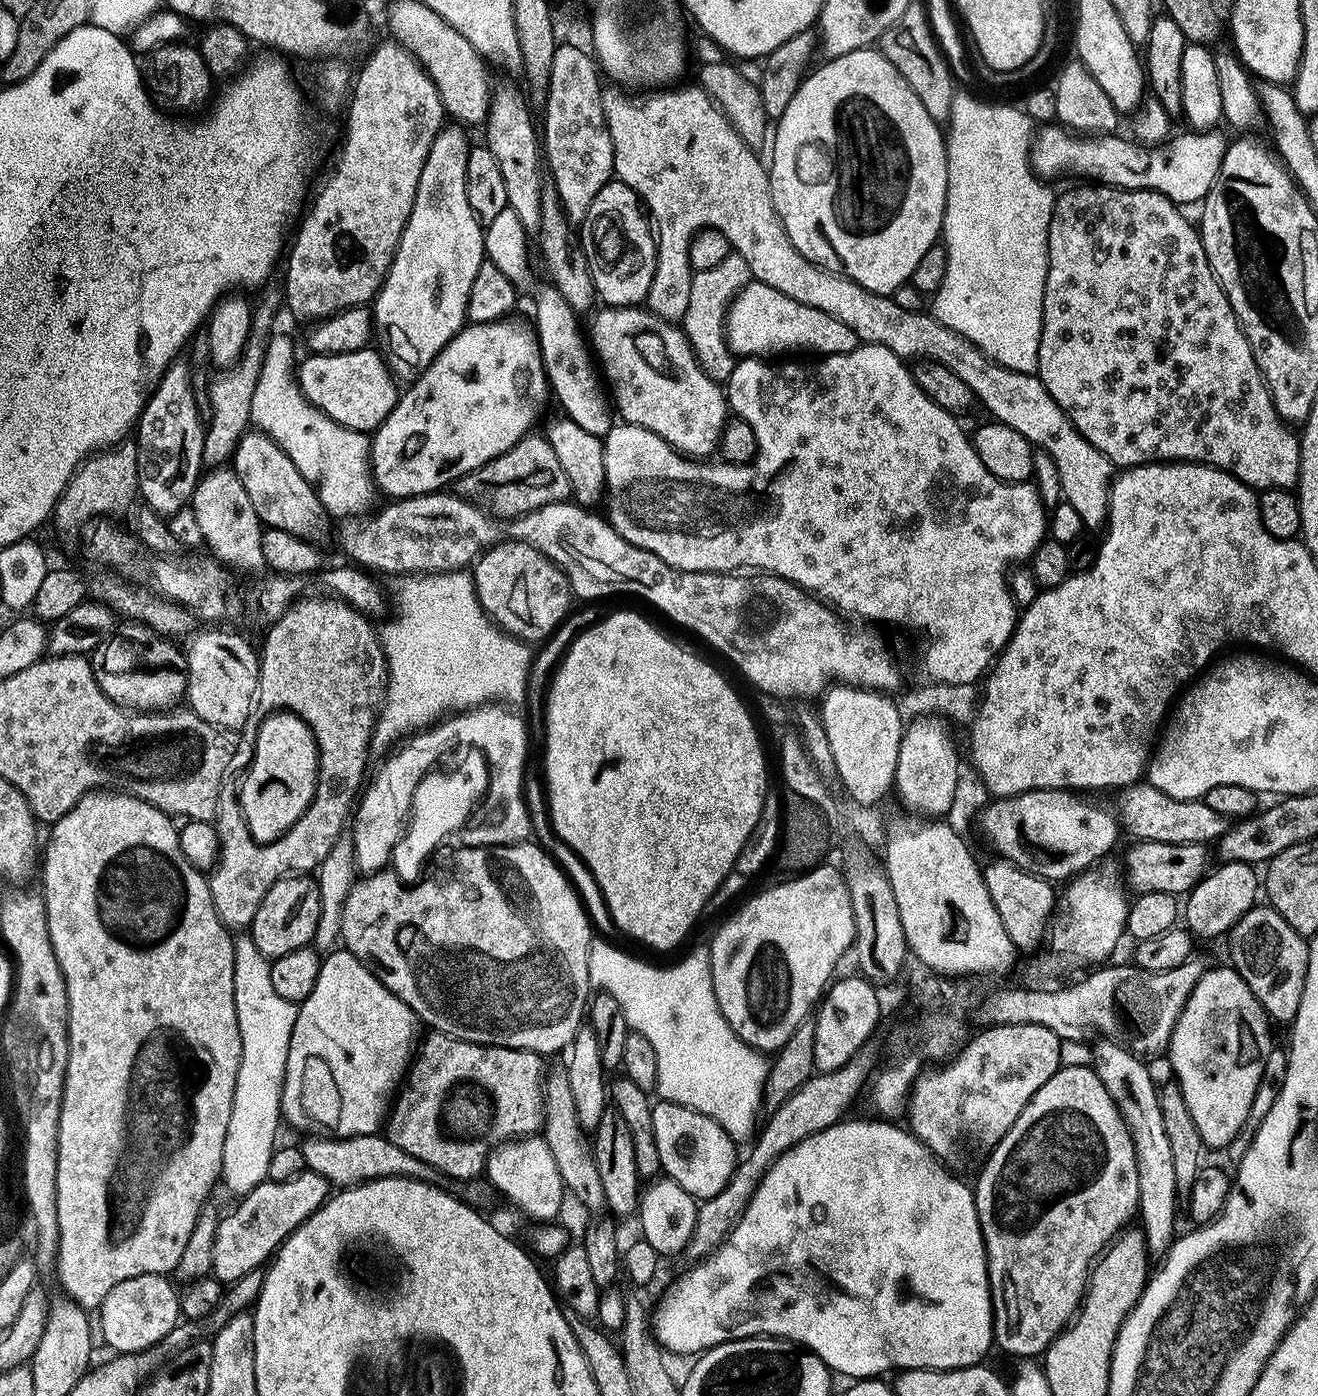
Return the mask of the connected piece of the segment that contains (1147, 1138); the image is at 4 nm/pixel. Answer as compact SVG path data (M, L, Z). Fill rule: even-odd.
M1100 1038L1091 1045L1091 1067L1096 1069L1106 1094L1114 1098L1122 1118L1126 1122L1129 1134L1134 1142L1134 1154L1138 1162L1138 1190L1140 1207L1138 1218L1141 1219L1142 1231L1148 1243L1149 1253L1153 1257L1163 1257L1172 1247L1172 1241L1178 1235L1176 1229L1176 1183L1174 1182L1174 1161L1170 1142L1166 1138L1166 1125L1162 1123L1162 1106L1157 1081L1152 1081L1152 1072L1143 1064L1139 1055L1135 1056L1128 1048L1123 1048L1112 1038Z

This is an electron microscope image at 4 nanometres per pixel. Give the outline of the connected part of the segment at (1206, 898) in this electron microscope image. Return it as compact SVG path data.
M1242 862L1221 863L1220 868L1213 867L1207 876L1203 876L1187 893L1182 904L1182 924L1193 937L1208 940L1211 936L1223 937L1232 931L1232 927L1257 903L1256 891L1262 888L1258 872L1251 864Z

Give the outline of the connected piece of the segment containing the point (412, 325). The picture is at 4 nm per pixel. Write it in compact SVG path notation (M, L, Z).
M445 126L434 138L430 146L430 154L426 154L426 166L422 166L422 178L418 178L418 194L414 194L414 210L410 210L410 218L402 230L402 238L396 247L396 253L392 259L390 270L384 279L384 285L380 287L380 293L372 301L372 319L374 321L374 336L386 357L386 363L393 375L404 382L411 382L428 368L428 363L434 359L442 349L450 343L460 333L460 329L465 327L467 314L467 300L470 298L470 290L477 277L478 268L482 266L486 259L484 253L484 231L482 221L476 217L474 210L470 210L470 198L466 198L466 170L470 163L468 157L468 140L464 137L465 129L460 126Z

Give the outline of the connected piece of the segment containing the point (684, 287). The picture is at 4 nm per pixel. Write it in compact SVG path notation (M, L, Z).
M612 86L605 87L602 92L604 121L610 130L610 142L614 150L612 171L615 179L635 190L647 215L654 221L656 265L646 307L660 319L669 322L680 322L689 305L694 273L690 264L690 246L696 233L704 228L716 228L729 238L744 236L742 253L753 277L761 284L774 286L774 290L782 294L788 292L788 245L791 244L771 198L769 169L765 161L755 156L757 153L736 133L723 110L703 88L680 87L672 86L667 90L640 94L636 102L628 97L631 95Z

